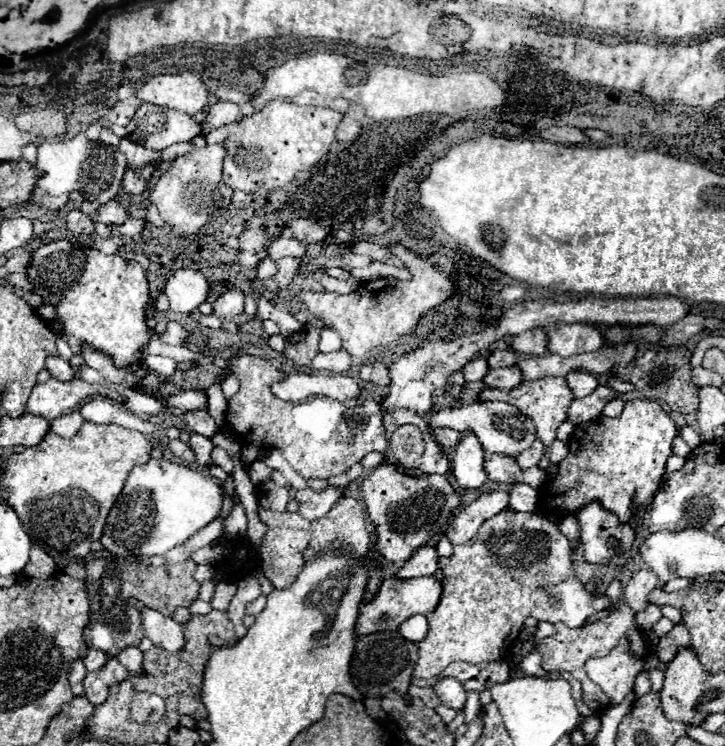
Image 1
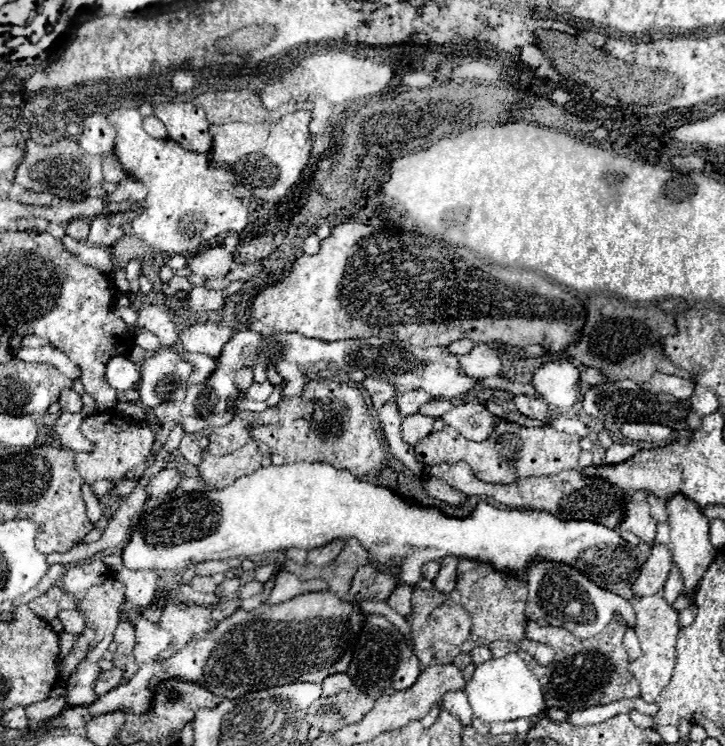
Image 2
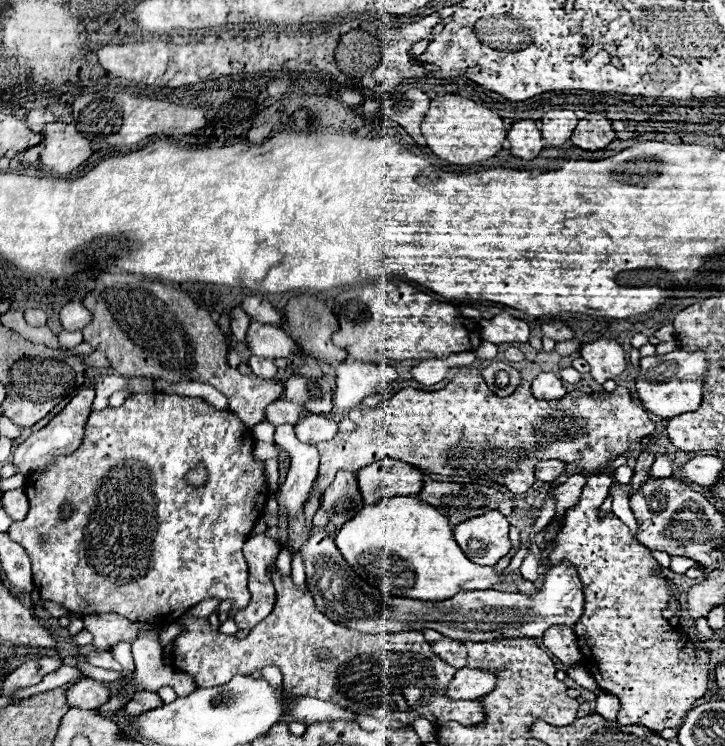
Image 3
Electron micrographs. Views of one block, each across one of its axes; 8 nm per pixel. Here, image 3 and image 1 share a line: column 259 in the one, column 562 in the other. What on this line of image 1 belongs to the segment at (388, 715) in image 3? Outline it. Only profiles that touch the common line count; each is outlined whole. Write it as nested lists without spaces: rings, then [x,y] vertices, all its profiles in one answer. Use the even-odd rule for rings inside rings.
[[[622,604],[618,606],[610,616],[598,620],[598,622],[592,622],[592,624],[586,624],[582,628],[566,628],[564,624],[556,624],[556,632],[554,636],[546,638],[542,644],[540,644],[540,656],[542,656],[542,668],[546,672],[554,672],[554,670],[566,670],[570,672],[574,678],[578,678],[582,682],[582,702],[588,704],[590,708],[597,710],[609,705],[607,696],[602,692],[598,685],[594,684],[586,672],[584,672],[584,662],[588,658],[596,658],[596,656],[606,656],[610,654],[610,650],[622,640],[622,638],[628,638],[630,640],[630,648],[634,652],[634,656],[648,656],[648,646],[646,646],[646,640],[644,640],[644,632],[640,628],[636,628],[634,624],[634,610],[628,606],[628,604]]]

